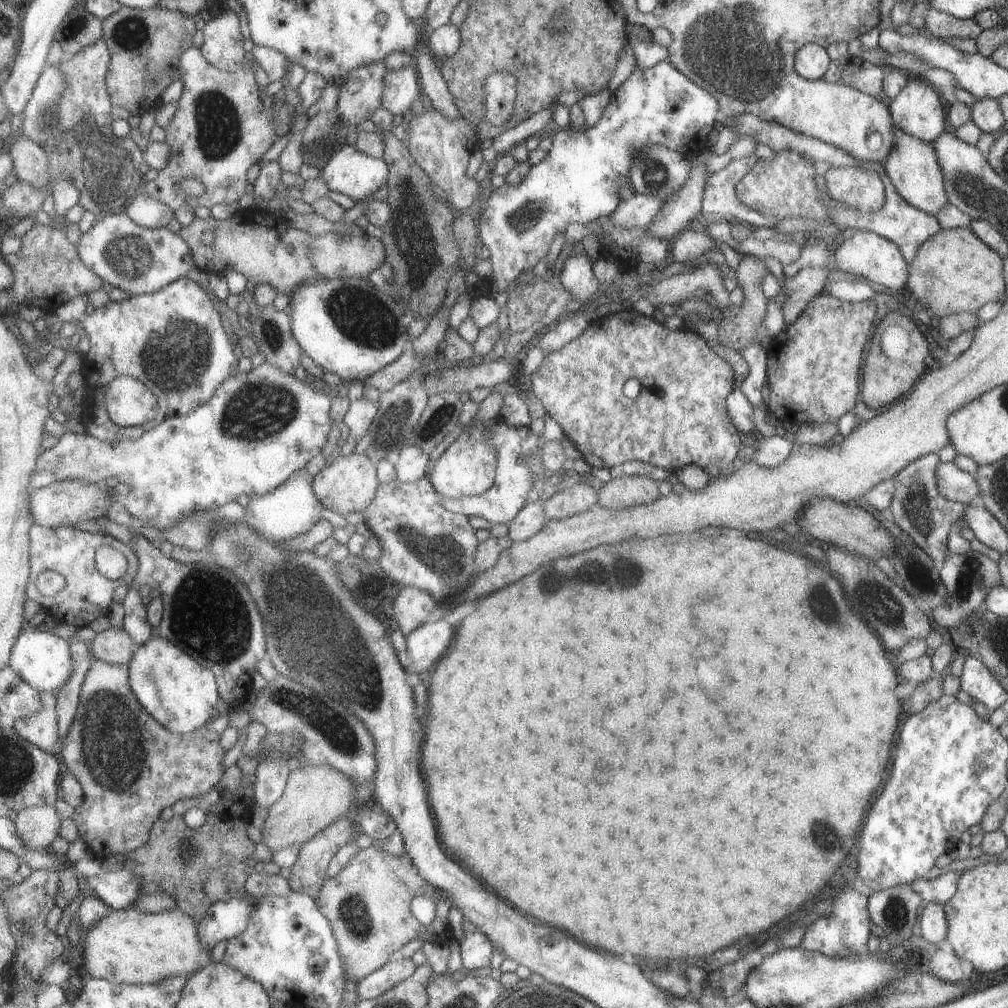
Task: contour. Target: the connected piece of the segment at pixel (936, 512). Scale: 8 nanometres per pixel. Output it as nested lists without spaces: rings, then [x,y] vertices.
[[[931,452],[924,454],[908,462],[899,472],[896,472],[893,478],[894,491],[893,498],[889,503],[893,522],[901,529],[919,548],[930,556],[937,566],[942,563],[947,554],[947,534],[949,527],[958,521],[961,521],[965,505],[955,501],[945,500],[937,494],[935,488],[935,466],[939,460],[937,453]]]

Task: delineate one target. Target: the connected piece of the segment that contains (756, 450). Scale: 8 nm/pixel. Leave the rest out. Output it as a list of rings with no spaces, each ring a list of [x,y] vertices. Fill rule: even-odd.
[[[774,435],[769,438],[759,437],[747,445],[745,457],[748,461],[762,467],[772,467],[781,464],[793,448],[793,443],[783,435]]]

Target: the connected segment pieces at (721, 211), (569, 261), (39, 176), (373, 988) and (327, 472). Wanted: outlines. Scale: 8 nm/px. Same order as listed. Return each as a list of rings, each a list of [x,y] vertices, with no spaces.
[[[749,154],[749,156],[730,160],[721,170],[717,170],[717,172],[708,175],[700,200],[700,219],[705,225],[711,224],[712,222],[726,222],[729,224],[730,219],[735,218],[735,220],[749,224],[749,227],[753,231],[759,227],[775,226],[778,219],[774,215],[762,215],[760,212],[750,209],[748,206],[741,204],[734,193],[737,182],[751,170],[755,162],[759,162],[758,156]]]
[[[584,251],[576,255],[576,259],[572,257],[565,259],[559,280],[561,286],[582,304],[589,300],[596,300],[601,288],[593,278],[589,256]]]
[[[17,133],[10,148],[14,160],[14,172],[18,180],[29,182],[33,188],[45,188],[51,180],[47,147],[33,142],[23,133]]]
[[[395,956],[385,966],[359,980],[353,988],[353,994],[359,1002],[377,998],[391,990],[393,986],[397,986],[399,982],[413,976],[419,967],[412,962],[411,958]]]
[[[353,452],[347,456],[336,453],[333,461],[314,475],[313,482],[315,494],[321,500],[321,504],[342,516],[367,509],[376,500],[380,486],[377,465],[369,456],[359,452]]]

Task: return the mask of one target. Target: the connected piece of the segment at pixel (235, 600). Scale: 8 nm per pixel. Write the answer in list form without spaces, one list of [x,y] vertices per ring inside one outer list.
[[[128,528],[128,531],[133,536],[135,552],[139,558],[139,568],[132,585],[141,588],[147,584],[151,589],[157,589],[164,602],[164,616],[157,628],[153,628],[153,636],[170,640],[196,658],[205,668],[212,670],[219,679],[223,701],[229,708],[241,708],[245,698],[252,692],[251,675],[257,672],[255,664],[268,652],[268,630],[265,630],[264,614],[261,614],[260,606],[257,606],[257,600],[253,598],[249,586],[233,570],[223,568],[210,559],[191,564],[177,562],[155,548],[153,542],[143,534],[137,534],[133,528]]]

